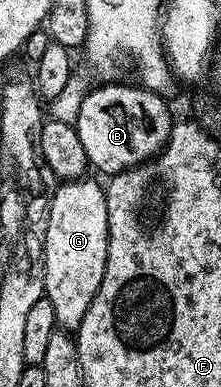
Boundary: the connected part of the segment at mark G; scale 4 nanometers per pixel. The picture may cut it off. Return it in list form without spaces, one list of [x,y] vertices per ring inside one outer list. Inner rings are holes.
[[[92,177],[65,181],[58,187],[61,188],[52,192],[49,200],[49,216],[45,222],[45,298],[55,305],[58,328],[73,333],[83,321],[103,279],[109,244],[107,205],[102,184],[97,184]]]

